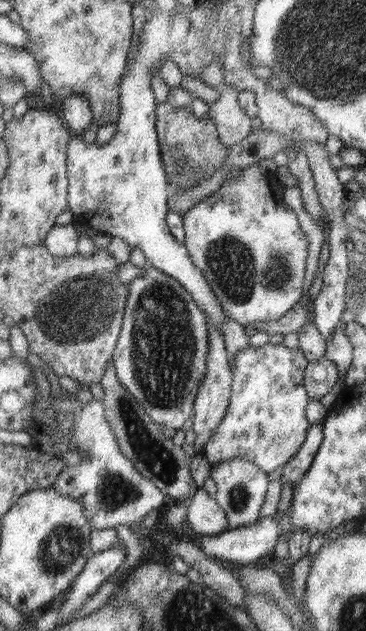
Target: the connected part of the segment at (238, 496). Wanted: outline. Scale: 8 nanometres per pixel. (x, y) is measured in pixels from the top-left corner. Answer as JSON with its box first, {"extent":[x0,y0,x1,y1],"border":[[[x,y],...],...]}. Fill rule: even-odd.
{"extent":[210,458,271,529],"border":[[[234,458],[234,460],[220,462],[220,464],[212,466],[210,477],[217,486],[217,493],[214,498],[224,509],[230,529],[259,522],[261,519],[260,508],[264,504],[264,497],[271,481],[267,472],[246,458]]]}

